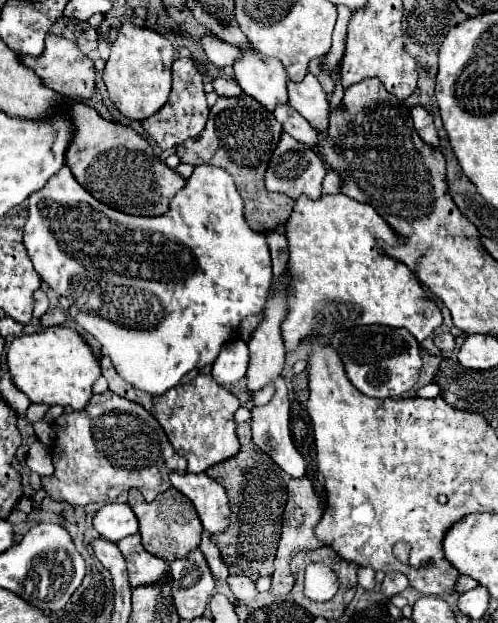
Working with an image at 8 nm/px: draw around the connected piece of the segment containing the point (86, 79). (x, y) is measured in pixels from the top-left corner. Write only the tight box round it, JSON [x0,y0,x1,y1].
[20,34,94,100]

